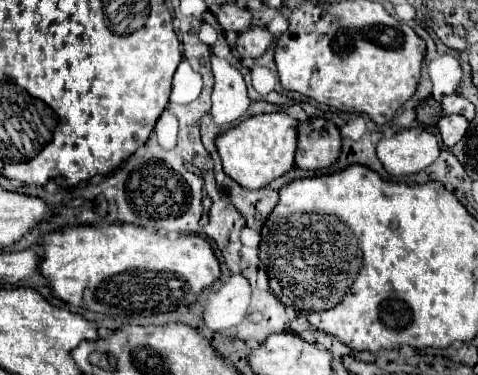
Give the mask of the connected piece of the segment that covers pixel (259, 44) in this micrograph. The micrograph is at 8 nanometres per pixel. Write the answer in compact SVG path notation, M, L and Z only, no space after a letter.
M252 26L246 32L238 34L236 38L236 50L242 58L258 58L266 52L266 48L274 42L274 36L260 26Z

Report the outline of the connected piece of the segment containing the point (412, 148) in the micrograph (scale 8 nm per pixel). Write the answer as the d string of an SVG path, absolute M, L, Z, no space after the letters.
M406 128L376 144L376 154L392 176L414 174L430 166L438 154L438 140L424 128Z

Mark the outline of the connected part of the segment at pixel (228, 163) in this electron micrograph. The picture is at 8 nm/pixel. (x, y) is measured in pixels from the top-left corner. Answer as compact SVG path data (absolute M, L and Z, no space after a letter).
M284 112L272 114L256 114L242 120L238 126L226 130L216 136L216 148L222 158L224 172L242 184L244 188L262 188L270 180L286 174L294 168L294 152L296 152L296 128L298 120Z

